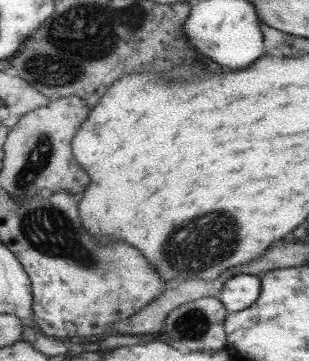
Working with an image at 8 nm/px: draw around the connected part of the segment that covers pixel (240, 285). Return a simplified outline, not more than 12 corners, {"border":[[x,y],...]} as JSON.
{"border":[[258,276],[225,281],[217,298],[227,313],[251,307]]}

